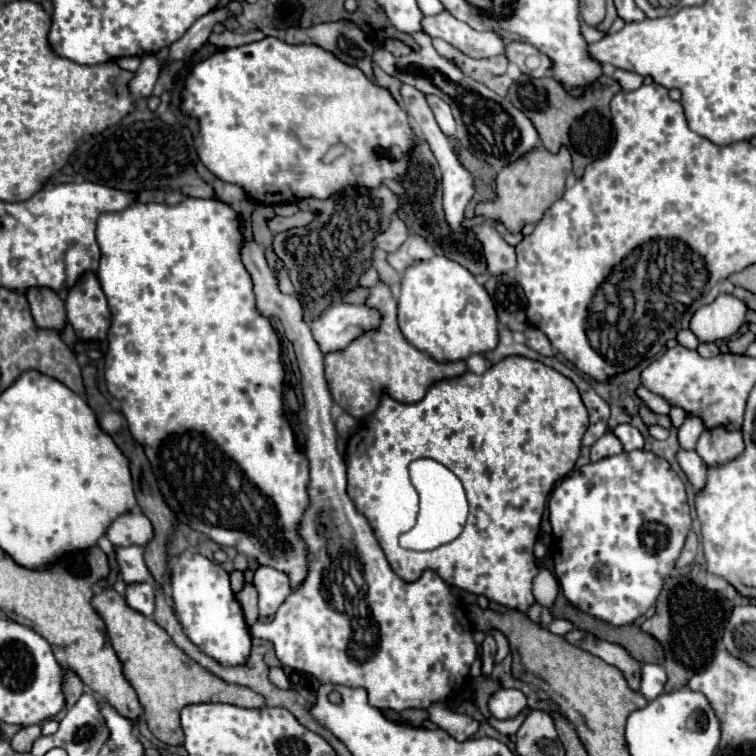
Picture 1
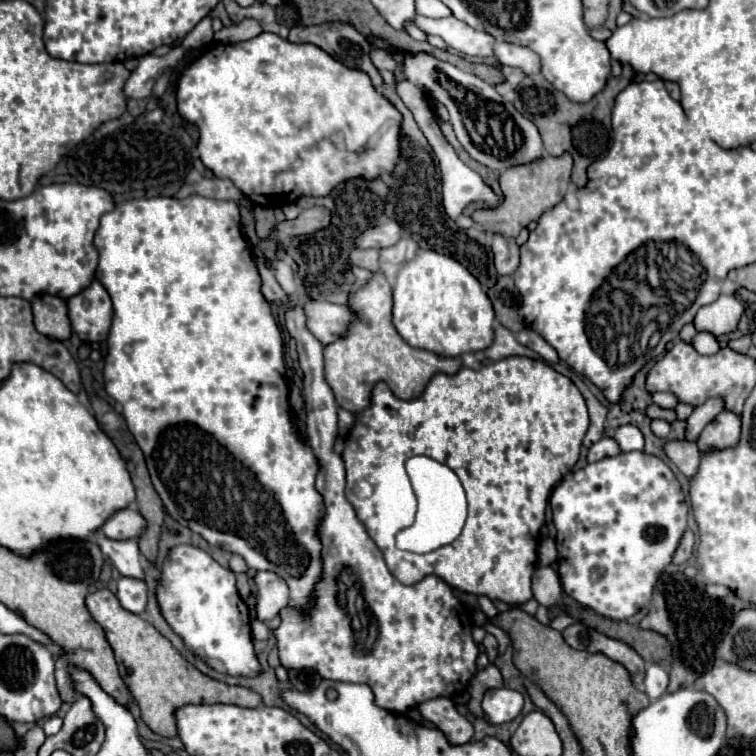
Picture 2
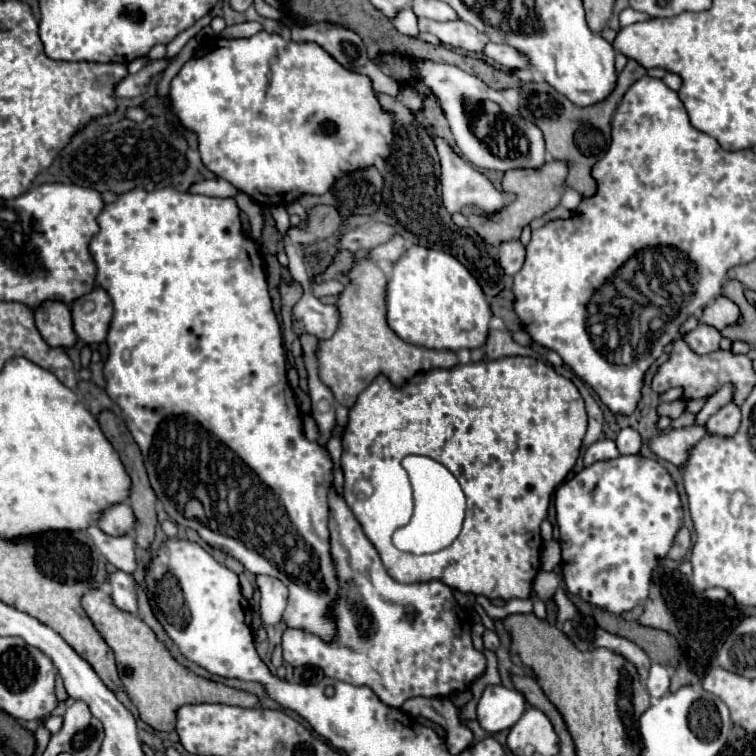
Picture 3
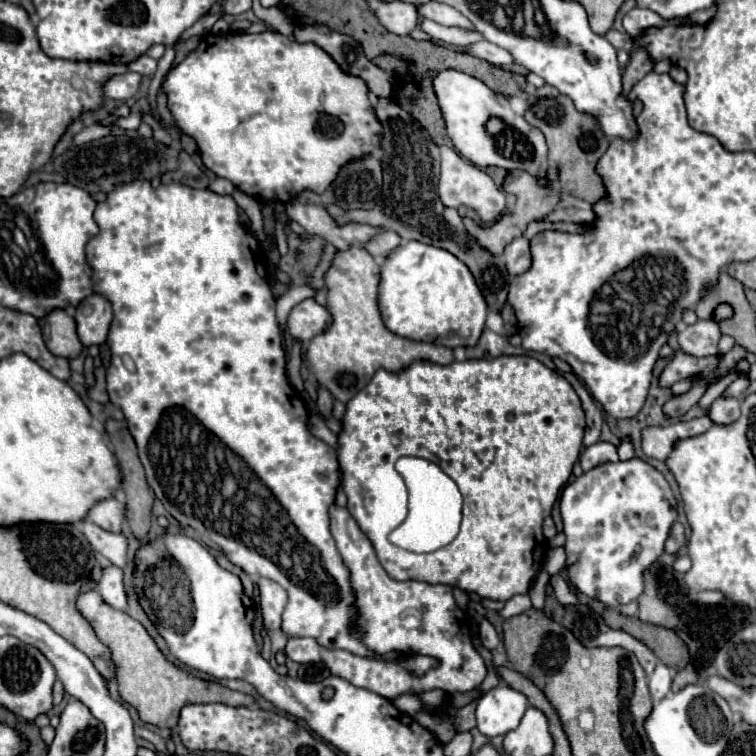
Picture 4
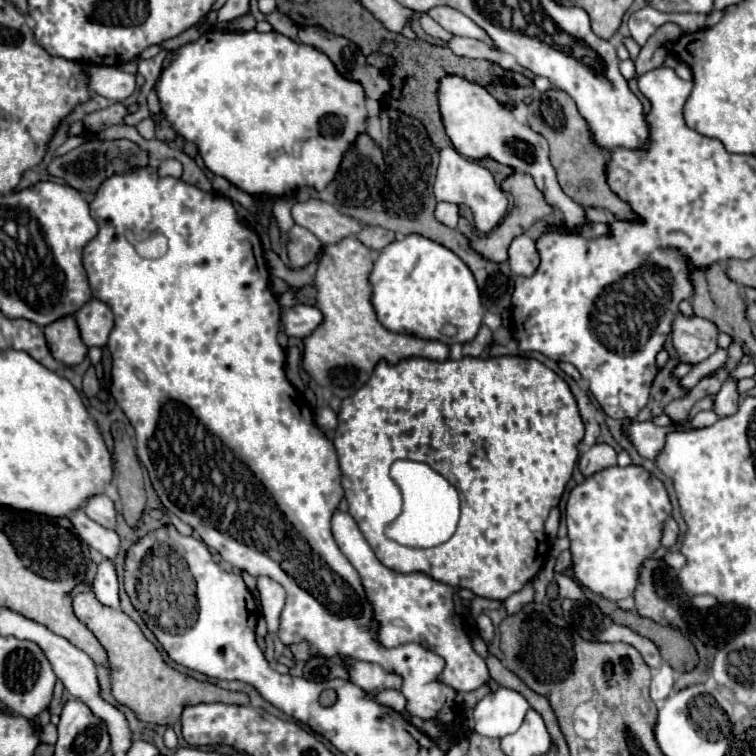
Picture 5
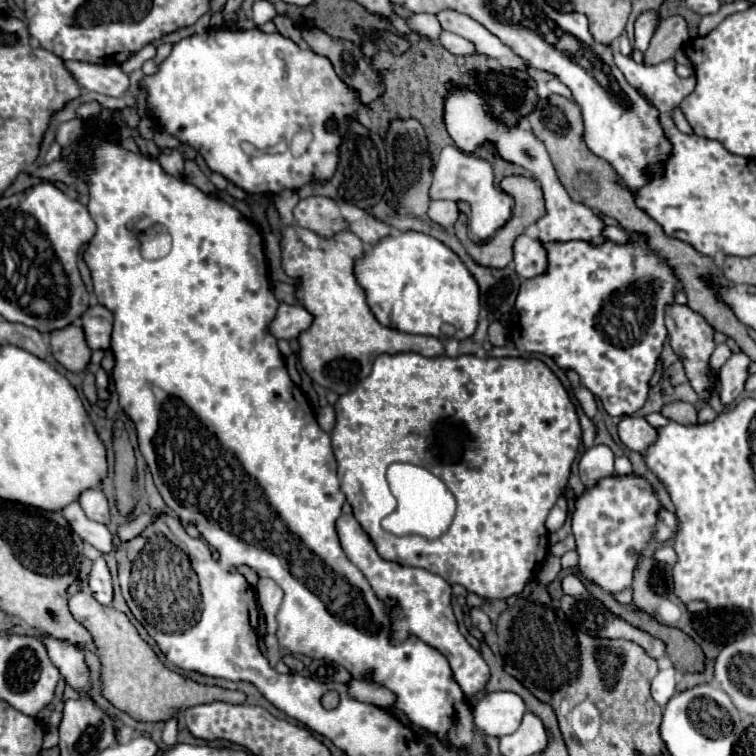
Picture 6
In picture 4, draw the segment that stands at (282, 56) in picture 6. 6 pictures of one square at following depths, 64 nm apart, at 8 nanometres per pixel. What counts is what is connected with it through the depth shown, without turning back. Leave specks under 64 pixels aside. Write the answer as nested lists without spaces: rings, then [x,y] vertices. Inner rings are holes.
[[[266,30],[262,34],[244,34],[244,32],[236,32],[236,34],[208,34],[204,36],[204,40],[200,40],[200,44],[196,46],[196,50],[192,50],[178,66],[170,68],[170,72],[166,74],[164,82],[162,82],[162,92],[168,98],[168,110],[172,112],[172,118],[176,122],[176,126],[192,136],[198,144],[200,156],[202,156],[202,148],[204,148],[204,156],[202,162],[208,170],[212,170],[216,176],[230,180],[238,190],[254,196],[254,198],[264,198],[264,200],[274,200],[274,202],[290,202],[294,200],[302,190],[312,190],[322,194],[332,180],[336,178],[338,170],[354,158],[360,158],[364,154],[370,154],[374,150],[372,144],[372,136],[382,132],[380,122],[374,116],[374,108],[368,100],[368,88],[364,84],[364,80],[360,80],[358,76],[348,76],[344,74],[338,64],[316,44],[300,44],[296,40],[290,40],[286,36],[282,36],[280,32],[274,30]]]

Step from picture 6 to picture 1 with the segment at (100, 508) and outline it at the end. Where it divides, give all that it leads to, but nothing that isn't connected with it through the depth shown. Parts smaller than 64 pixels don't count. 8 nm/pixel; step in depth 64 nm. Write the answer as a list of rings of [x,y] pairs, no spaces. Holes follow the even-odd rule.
[[[130,510],[130,512],[118,516],[108,526],[106,538],[114,546],[132,546],[132,544],[144,546],[152,538],[152,524],[142,512]]]

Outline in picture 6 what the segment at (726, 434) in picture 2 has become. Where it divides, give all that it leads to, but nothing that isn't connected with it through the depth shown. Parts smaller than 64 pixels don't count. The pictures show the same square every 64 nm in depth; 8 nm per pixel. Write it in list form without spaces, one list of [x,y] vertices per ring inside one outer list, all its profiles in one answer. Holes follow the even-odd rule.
[[[742,352],[732,354],[728,358],[728,362],[720,368],[720,394],[722,394],[722,402],[728,404],[732,402],[736,396],[742,394],[744,390],[744,382],[748,380],[748,368],[750,368],[750,358]]]

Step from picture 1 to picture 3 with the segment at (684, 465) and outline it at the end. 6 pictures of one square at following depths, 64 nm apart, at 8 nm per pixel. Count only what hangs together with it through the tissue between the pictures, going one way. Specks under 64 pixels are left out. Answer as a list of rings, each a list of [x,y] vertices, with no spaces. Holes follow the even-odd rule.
[[[692,424],[686,428],[668,428],[654,436],[648,442],[650,452],[654,452],[658,458],[668,460],[672,464],[682,464],[688,456],[688,450],[706,436],[706,426]]]

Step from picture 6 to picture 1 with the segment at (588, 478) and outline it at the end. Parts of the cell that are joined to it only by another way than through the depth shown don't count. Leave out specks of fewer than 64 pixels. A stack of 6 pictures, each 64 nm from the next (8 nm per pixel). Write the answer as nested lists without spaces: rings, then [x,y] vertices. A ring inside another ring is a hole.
[[[604,434],[592,448],[590,448],[590,460],[602,460],[606,456],[614,456],[622,452],[622,444],[614,434]]]

